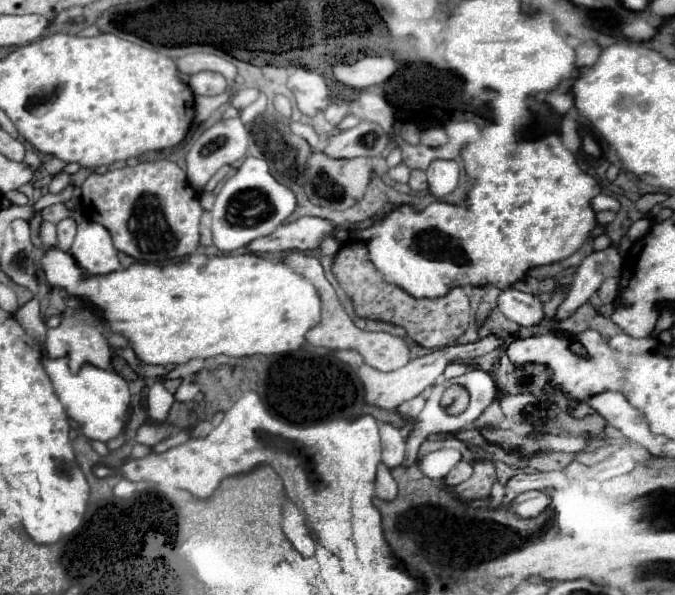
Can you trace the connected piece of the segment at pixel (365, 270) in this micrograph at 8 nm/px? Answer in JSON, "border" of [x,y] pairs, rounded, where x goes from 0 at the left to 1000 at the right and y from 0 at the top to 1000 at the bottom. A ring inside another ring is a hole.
{"border":[[[523,403],[523,407],[511,407],[493,434],[493,461],[505,477],[505,484],[511,487],[511,494],[520,501],[529,531],[594,548],[603,555],[609,571],[615,571],[630,585],[656,585],[662,578],[677,575],[677,568],[695,548],[695,501],[689,497],[686,484],[677,481],[653,501],[618,504],[603,491],[597,491],[594,484],[570,477],[564,461],[553,450],[544,430],[547,424],[541,407]]]}

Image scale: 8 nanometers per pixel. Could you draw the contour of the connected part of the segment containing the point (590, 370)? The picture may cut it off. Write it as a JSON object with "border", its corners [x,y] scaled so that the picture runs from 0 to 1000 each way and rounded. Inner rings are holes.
{"border":[[[868,555],[856,560],[856,573],[867,582],[870,602],[855,598],[843,588],[846,578],[841,568],[827,568],[818,561],[796,561],[775,568],[769,575],[754,578],[751,598],[760,608],[760,615],[778,615],[778,612],[807,612],[816,618],[819,635],[807,649],[810,666],[822,666],[831,659],[840,669],[852,672],[873,672],[881,662],[890,662],[896,655],[920,655],[923,652],[923,622],[914,608],[914,592],[899,582],[890,561],[881,555]]]}

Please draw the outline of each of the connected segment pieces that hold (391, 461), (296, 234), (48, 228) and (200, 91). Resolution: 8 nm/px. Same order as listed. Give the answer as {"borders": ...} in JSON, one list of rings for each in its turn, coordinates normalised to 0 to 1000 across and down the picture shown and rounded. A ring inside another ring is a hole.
{"borders":[[[[564,713],[564,746],[567,746],[567,766],[564,766],[564,773],[576,787],[597,780],[600,739],[597,739],[591,719],[585,719],[579,713]]],[[[443,366],[419,383],[410,383],[401,397],[375,403],[366,417],[375,427],[387,424],[428,424],[428,420],[464,420],[476,400],[493,390],[493,376],[479,366]]],[[[76,373],[61,376],[61,407],[64,407],[64,413],[81,413],[84,410],[84,387]]],[[[292,121],[283,128],[280,145],[292,161],[319,161],[336,148],[336,134],[321,121]]]]}

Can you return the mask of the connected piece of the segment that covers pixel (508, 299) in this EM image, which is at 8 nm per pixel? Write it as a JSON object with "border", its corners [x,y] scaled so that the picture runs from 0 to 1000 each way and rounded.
{"border":[[[763,484],[742,487],[736,501],[736,518],[745,524],[748,534],[772,548],[793,548],[804,538],[804,511],[799,508],[799,501]]]}

